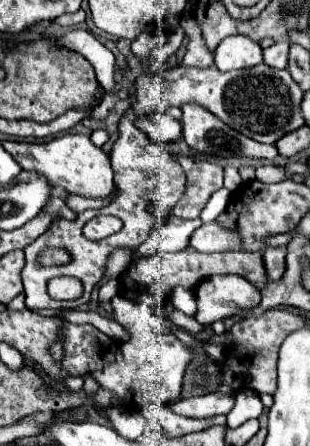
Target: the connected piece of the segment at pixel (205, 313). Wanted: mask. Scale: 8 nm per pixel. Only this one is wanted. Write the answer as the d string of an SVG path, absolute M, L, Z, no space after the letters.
M214 275L202 281L194 295L198 303L194 319L202 325L238 315L260 301L260 291L238 275Z

